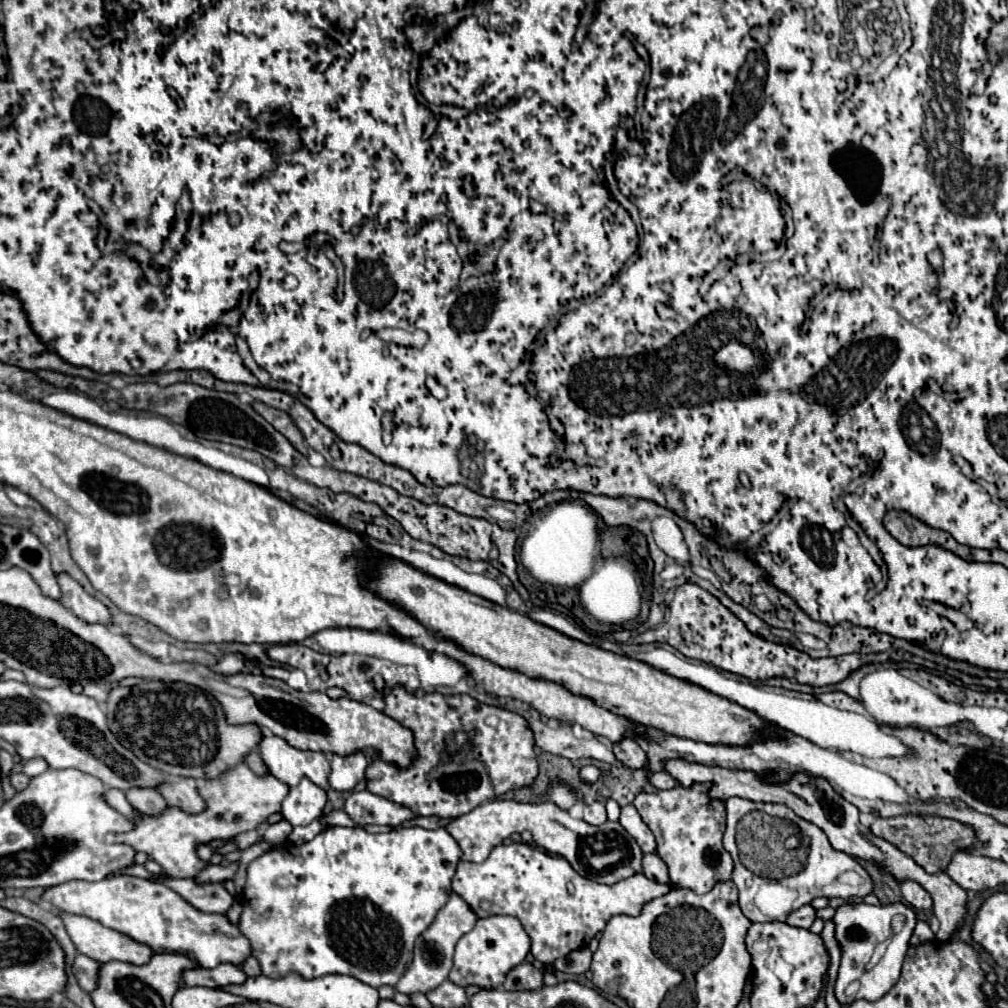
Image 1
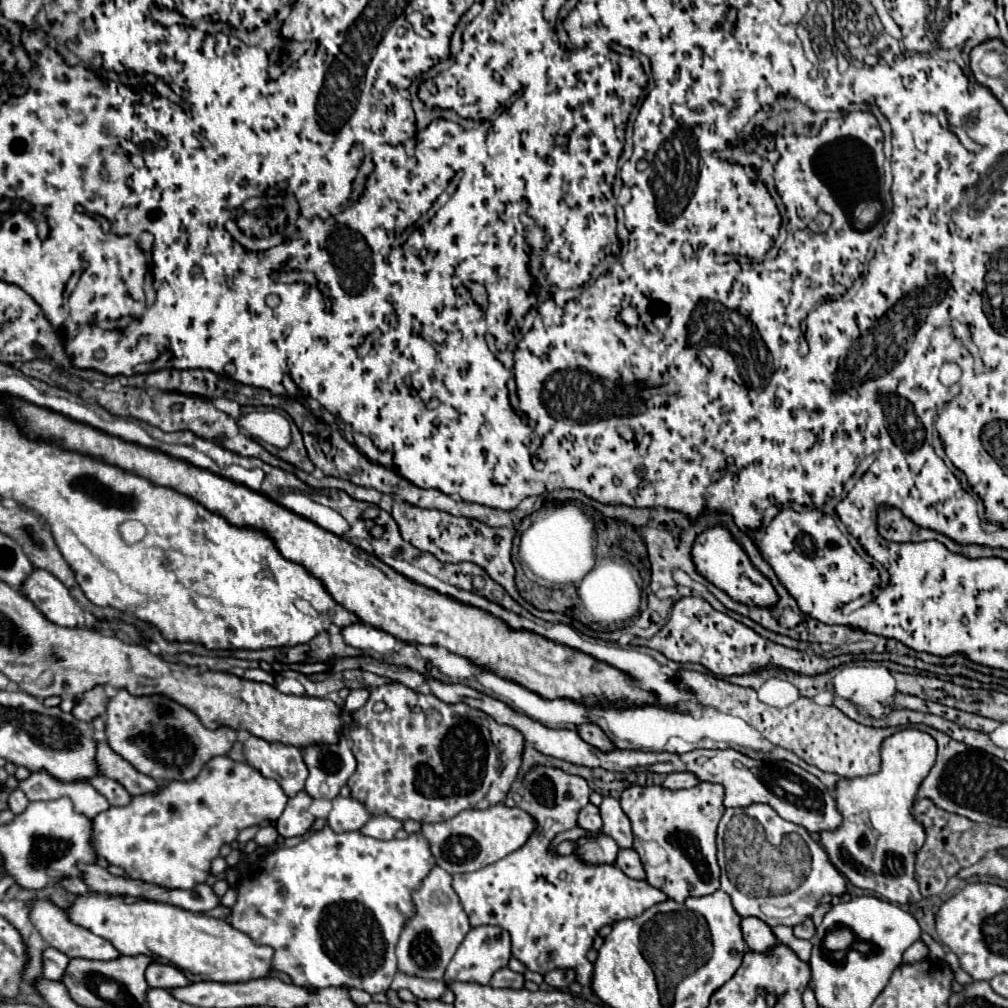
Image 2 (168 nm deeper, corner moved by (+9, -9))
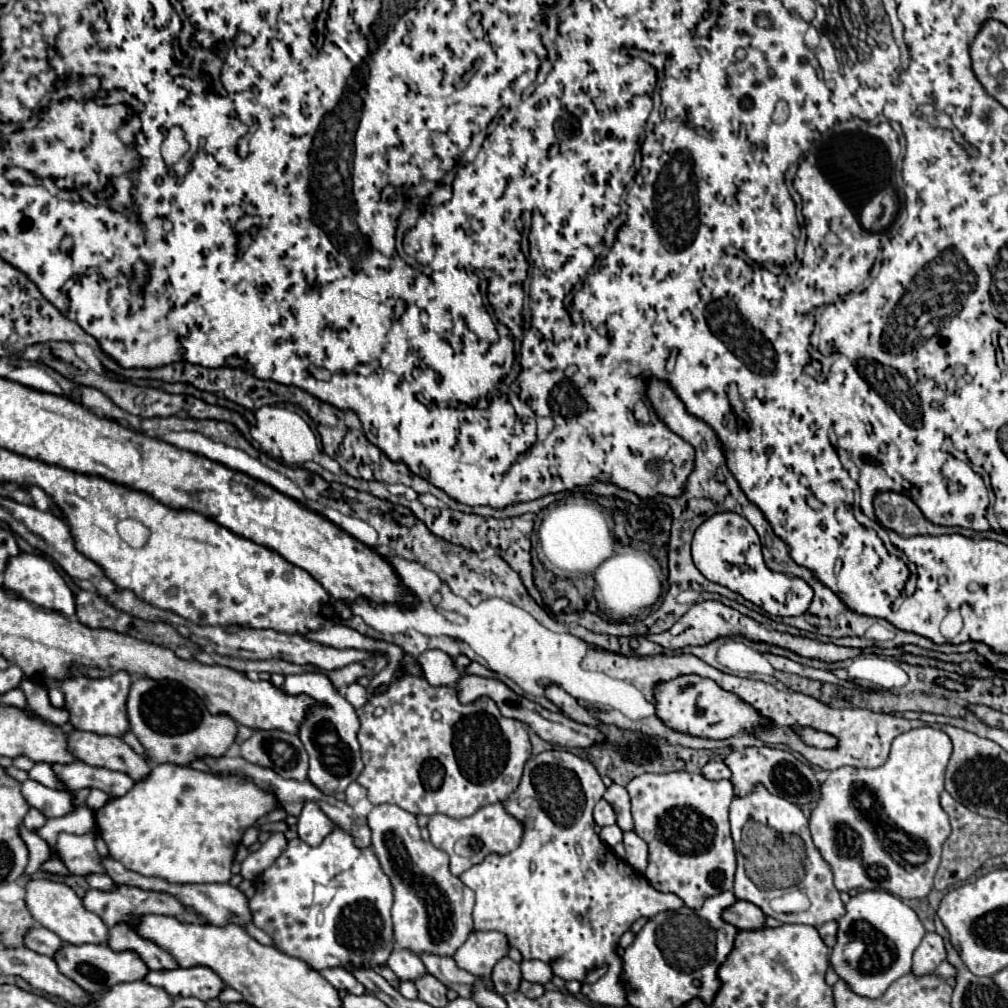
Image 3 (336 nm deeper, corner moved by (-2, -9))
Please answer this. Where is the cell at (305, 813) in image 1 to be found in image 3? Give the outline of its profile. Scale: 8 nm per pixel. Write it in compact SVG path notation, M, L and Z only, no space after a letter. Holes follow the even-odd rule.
M307 802L297 816L297 834L309 846L319 846L321 840L331 832L333 822L323 814L315 802Z

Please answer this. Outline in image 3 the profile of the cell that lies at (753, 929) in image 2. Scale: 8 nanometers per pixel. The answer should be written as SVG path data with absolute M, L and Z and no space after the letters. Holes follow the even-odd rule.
M737 900L731 908L723 912L723 918L737 926L739 930L761 930L765 928L765 914L751 902Z

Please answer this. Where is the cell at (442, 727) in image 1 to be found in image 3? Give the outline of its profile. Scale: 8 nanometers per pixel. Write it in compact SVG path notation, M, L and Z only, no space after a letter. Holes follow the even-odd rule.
M403 674L401 678L395 678L389 688L381 694L375 694L367 700L365 706L361 706L357 710L357 716L359 716L359 722L361 722L361 728L359 728L359 744L361 744L361 754L363 754L363 764L365 764L365 770L361 772L361 776L357 778L357 782L361 786L367 788L367 798L371 804L395 804L415 816L419 814L425 814L425 816L431 816L431 814L445 814L449 818L465 818L465 816L471 816L475 814L475 810L487 806L487 804L495 804L495 802L505 802L505 798L509 794L515 792L515 786L519 786L519 778L523 774L523 766L527 764L527 758L531 758L531 742L529 742L529 730L525 728L523 722L519 720L511 720L511 718L503 718L499 708L493 704L493 700L489 698L479 698L471 704L461 704L457 700L457 692L453 686L431 686L425 678L419 678L419 676L411 676L411 674ZM377 706L383 706L385 708L385 714L383 716L375 716L373 710Z

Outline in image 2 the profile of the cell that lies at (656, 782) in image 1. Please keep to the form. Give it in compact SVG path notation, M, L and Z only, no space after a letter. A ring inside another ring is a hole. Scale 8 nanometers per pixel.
M672 772L672 774L668 774L668 778L666 778L666 782L664 782L664 786L670 788L670 790L692 788L692 786L696 786L696 784L700 784L700 780L696 778L694 772Z

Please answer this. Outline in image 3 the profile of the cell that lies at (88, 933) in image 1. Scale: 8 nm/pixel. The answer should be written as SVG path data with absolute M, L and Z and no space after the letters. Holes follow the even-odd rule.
M31 880L27 886L27 908L31 912L31 916L35 918L37 924L41 924L43 928L55 932L63 942L69 944L107 944L107 934L109 934L109 926L97 916L91 914L85 906L83 900L67 886L61 882L51 882L51 880Z

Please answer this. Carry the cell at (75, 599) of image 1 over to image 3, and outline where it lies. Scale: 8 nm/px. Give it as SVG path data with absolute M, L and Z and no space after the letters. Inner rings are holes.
M19 554L15 558L9 558L7 570L5 570L5 586L13 592L17 592L21 598L33 602L39 608L55 610L65 616L75 614L75 596L61 578L61 574L55 570L55 566L43 558L43 556L33 556L33 554Z

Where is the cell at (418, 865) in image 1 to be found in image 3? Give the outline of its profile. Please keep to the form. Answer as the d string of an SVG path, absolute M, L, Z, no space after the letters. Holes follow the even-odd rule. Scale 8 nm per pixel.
M337 824L319 846L309 846L299 838L289 840L285 852L261 874L257 892L249 900L253 924L271 936L273 946L307 962L307 966L317 972L323 972L325 968L345 968L347 962L355 964L357 968L385 966L391 950L395 948L391 906L393 886L387 874L383 874L375 852L371 846L355 846L351 834Z

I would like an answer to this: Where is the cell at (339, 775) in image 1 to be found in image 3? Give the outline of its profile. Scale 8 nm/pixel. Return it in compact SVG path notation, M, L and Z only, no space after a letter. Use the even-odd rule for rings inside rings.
M305 672L295 676L285 676L283 690L287 694L307 694L315 698L317 702L325 704L321 708L311 708L305 722L299 728L299 738L309 754L309 780L313 786L323 790L323 794L335 794L345 792L351 782L357 780L357 776L363 772L361 762L361 750L357 742L357 730L359 720L355 714L355 708L337 694L337 690L331 686L329 678L319 672Z

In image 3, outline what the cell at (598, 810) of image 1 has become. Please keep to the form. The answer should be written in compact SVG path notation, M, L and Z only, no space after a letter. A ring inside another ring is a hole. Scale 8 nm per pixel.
M599 800L599 802L597 802L595 812L593 812L593 818L595 818L595 824L601 826L601 828L615 824L615 812L613 812L613 808L609 806L607 800Z

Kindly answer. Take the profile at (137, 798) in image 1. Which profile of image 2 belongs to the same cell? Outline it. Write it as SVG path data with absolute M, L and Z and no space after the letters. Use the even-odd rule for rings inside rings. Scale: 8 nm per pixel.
M102 774L94 776L88 780L88 784L92 784L108 802L110 806L126 806L130 802L130 794L124 790L124 786L120 786L116 780L110 780Z

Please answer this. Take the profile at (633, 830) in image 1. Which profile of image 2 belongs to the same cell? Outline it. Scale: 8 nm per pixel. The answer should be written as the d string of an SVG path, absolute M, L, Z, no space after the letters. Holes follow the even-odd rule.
M604 796L602 804L600 804L600 814L602 814L602 820L604 820L602 834L614 838L614 842L620 848L632 848L634 834L632 834L628 816L620 808L620 802L612 796Z

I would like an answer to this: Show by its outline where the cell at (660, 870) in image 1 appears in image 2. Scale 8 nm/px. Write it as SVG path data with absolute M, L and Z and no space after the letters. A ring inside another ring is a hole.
M622 848L618 852L618 858L616 858L616 866L630 878L640 878L644 880L644 868L642 868L642 862L640 862L640 856L634 848Z

